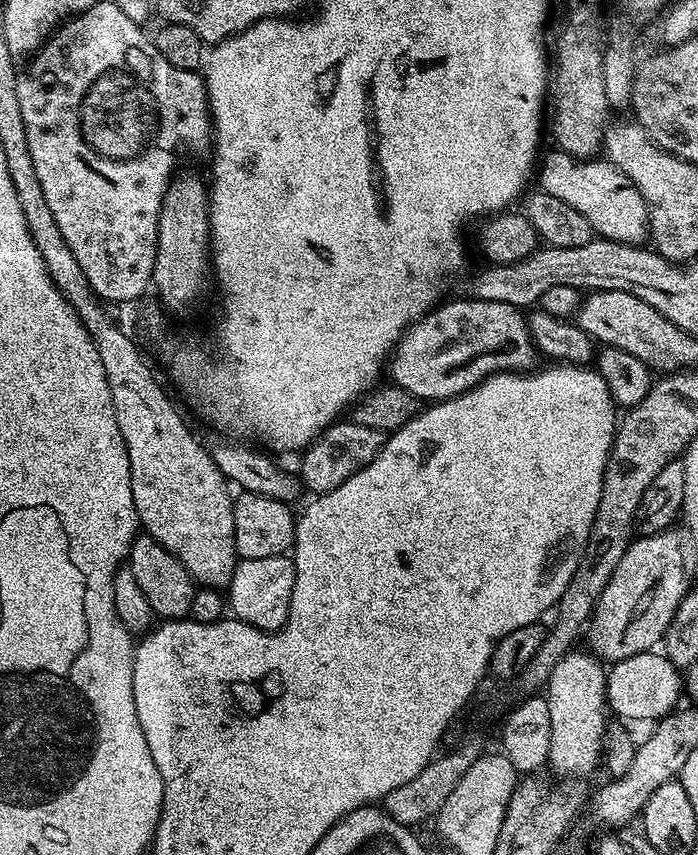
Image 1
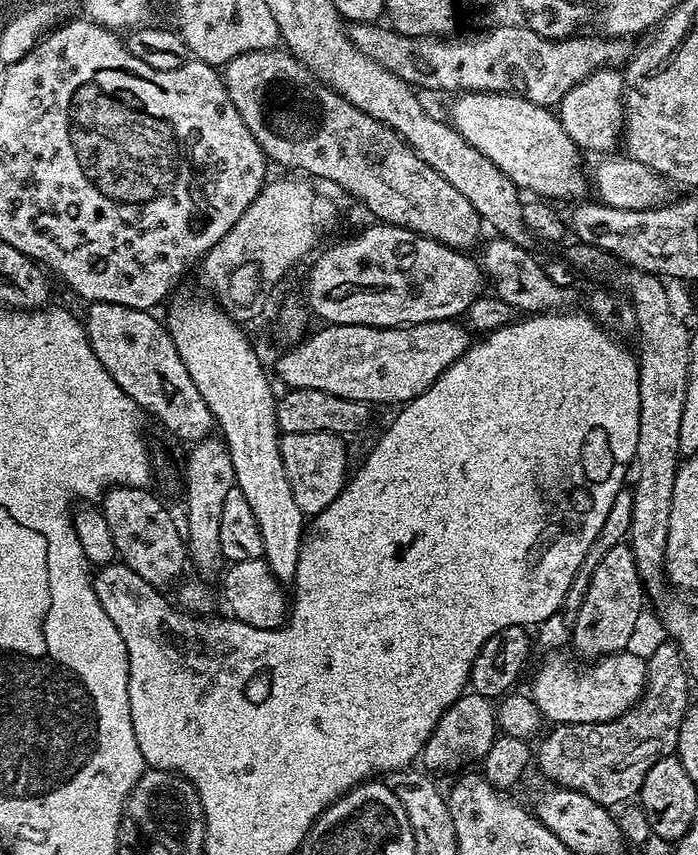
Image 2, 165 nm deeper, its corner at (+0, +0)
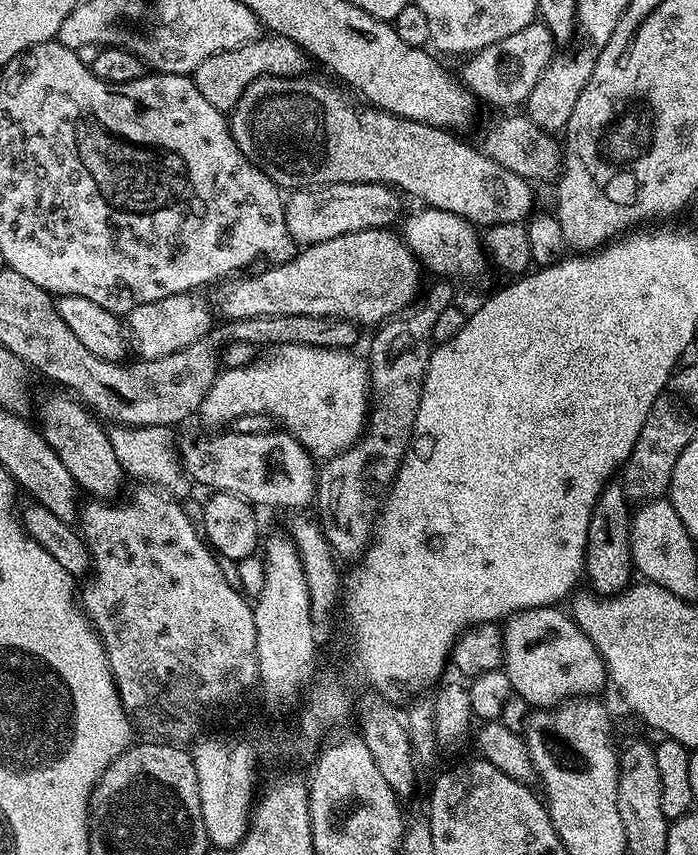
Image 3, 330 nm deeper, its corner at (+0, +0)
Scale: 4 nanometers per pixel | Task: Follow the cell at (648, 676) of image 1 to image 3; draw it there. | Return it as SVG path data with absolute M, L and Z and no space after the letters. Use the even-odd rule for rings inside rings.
M559 607L531 608L517 612L503 625L504 662L502 670L510 678L513 693L533 709L554 708L577 698L592 698L606 684L604 660L594 642Z

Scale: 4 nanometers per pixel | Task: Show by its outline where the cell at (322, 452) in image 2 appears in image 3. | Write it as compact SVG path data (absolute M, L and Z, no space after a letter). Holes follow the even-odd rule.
M231 430L225 431L225 436L200 436L197 440L183 440L181 439L178 444L178 451L180 453L180 463L184 466L184 471L189 481L201 484L202 487L208 488L212 492L229 492L238 498L247 500L253 506L261 506L265 504L268 508L296 508L292 510L304 510L307 504L311 505L316 499L316 478L318 475L317 461L313 460L311 454L301 446L298 441L288 432L283 430L273 430L266 434L238 434Z

